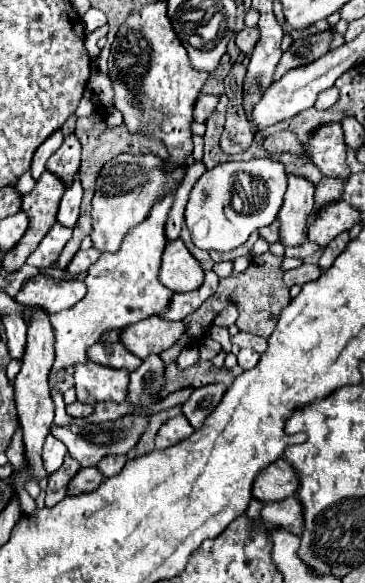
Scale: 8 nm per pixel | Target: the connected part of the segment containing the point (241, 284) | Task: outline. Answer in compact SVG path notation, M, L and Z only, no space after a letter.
M271 251L259 255L253 259L253 263L247 267L245 273L237 273L233 271L229 277L221 279L219 283L219 289L191 315L187 315L183 319L183 323L189 327L187 329L187 335L183 335L183 339L173 345L171 349L163 351L161 353L161 359L163 361L173 361L177 359L177 355L181 353L183 347L187 347L191 341L199 341L205 337L205 333L209 331L209 327L213 325L213 319L215 315L221 311L221 307L227 305L229 299L233 299L239 307L239 319L237 319L237 327L239 331L245 331L245 333L253 333L253 335L261 335L261 337L269 337L273 333L273 327L277 325L277 319L283 311L283 307L289 305L291 297L289 297L289 287L283 283L283 269L281 269L281 263L283 263L283 257L275 257Z

